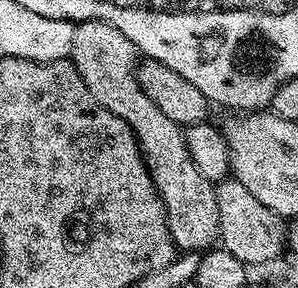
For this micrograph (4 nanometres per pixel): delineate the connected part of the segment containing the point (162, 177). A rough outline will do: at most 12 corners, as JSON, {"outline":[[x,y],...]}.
{"outline":[[74,23],[69,60],[134,131],[182,253],[219,242],[215,184],[140,89],[138,48]]}

